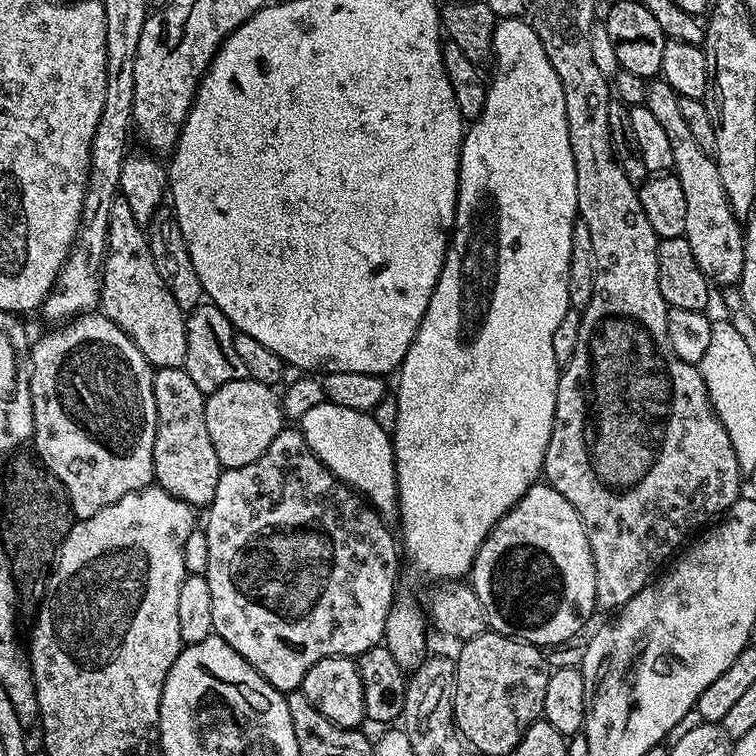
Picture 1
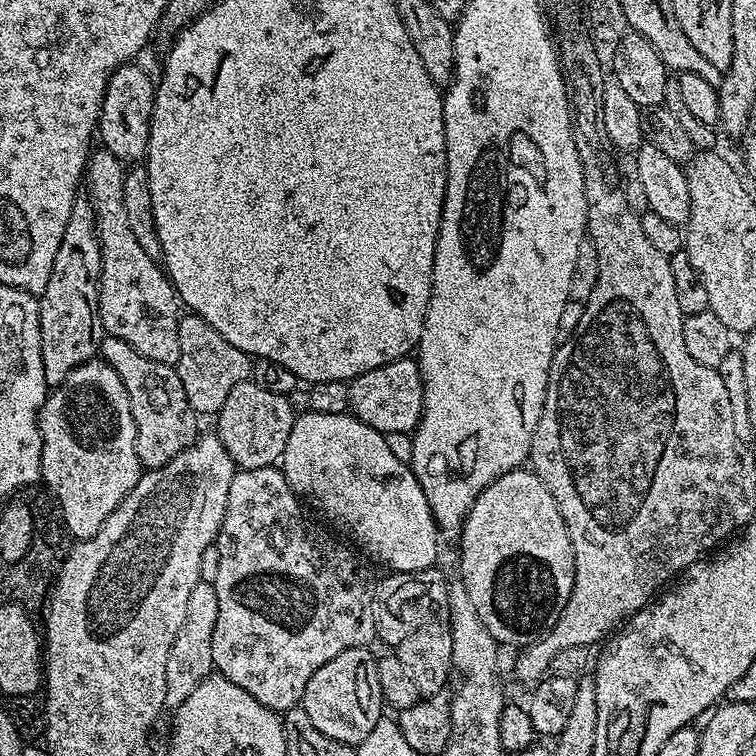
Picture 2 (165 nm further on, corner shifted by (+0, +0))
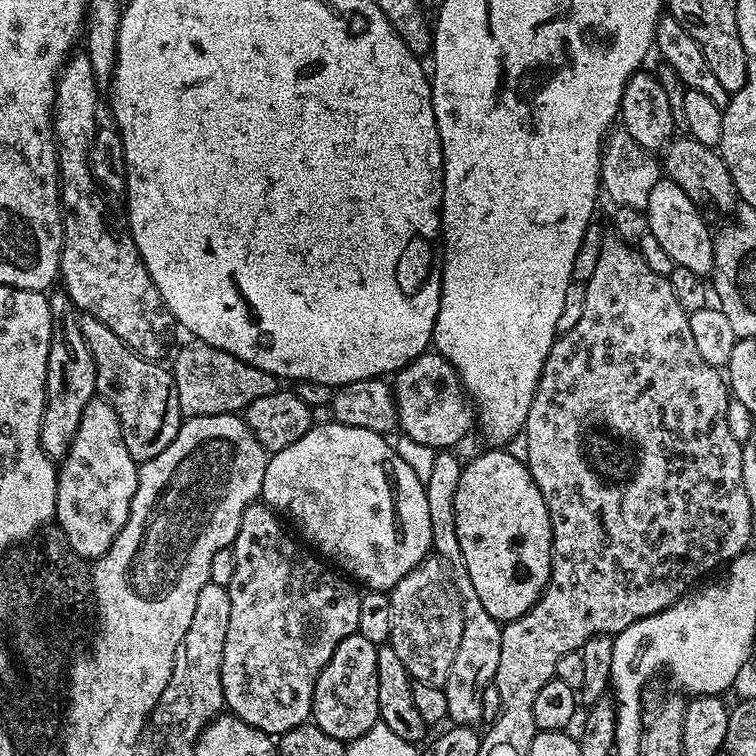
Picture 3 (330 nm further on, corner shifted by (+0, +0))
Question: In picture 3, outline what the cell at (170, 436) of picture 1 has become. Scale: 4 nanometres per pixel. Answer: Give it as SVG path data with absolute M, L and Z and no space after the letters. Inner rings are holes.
M81 315L80 329L94 358L96 396L107 400L114 414L118 414L122 438L126 442L126 450L130 450L130 458L143 462L162 454L162 450L174 442L182 423L171 371L163 363L148 360L139 356L133 348L127 348L122 338L118 338L110 326L98 322L98 318Z

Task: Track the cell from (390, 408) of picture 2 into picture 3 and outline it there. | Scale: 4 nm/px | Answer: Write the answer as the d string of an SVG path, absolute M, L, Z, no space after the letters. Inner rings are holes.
M429 350L416 356L407 366L395 373L392 385L399 429L403 435L412 438L414 442L437 450L446 450L457 447L456 444L465 438L471 428L474 428L476 412L471 399L467 396L452 364L440 353Z

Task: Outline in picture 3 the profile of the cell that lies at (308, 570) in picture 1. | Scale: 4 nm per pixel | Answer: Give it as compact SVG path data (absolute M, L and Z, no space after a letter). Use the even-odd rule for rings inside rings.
M263 502L252 504L246 514L242 514L242 526L238 526L236 540L231 547L234 574L227 586L230 626L226 630L226 646L222 646L222 690L227 711L273 738L294 730L311 717L312 695L318 674L326 662L330 662L338 642L358 633L361 597L351 579L333 570L311 551L300 552L296 556L296 544L284 533L280 523L281 517Z

